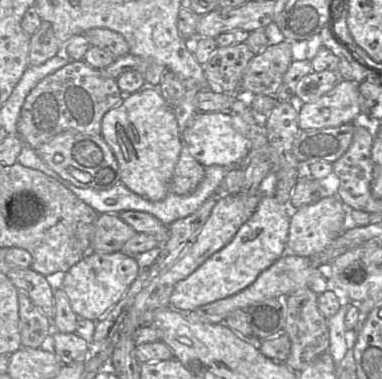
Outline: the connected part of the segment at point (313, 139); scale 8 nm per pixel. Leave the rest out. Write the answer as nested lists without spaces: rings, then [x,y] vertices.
[[[347,123],[329,128],[300,130],[293,142],[293,154],[303,167],[320,161],[334,163],[351,145],[355,127],[355,124]]]

